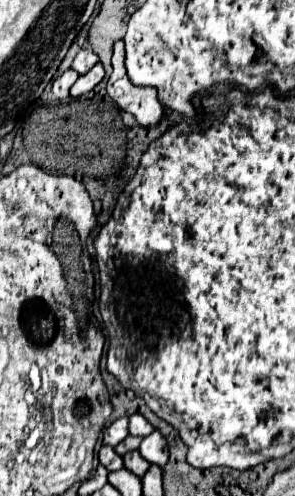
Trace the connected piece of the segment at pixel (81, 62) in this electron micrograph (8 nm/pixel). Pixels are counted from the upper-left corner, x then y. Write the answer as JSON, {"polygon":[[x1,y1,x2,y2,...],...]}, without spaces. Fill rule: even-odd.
{"polygon":[[81,49,81,51,77,53,77,57,75,57,75,61,73,61,71,67,83,75,83,73,87,73,97,61,99,61,99,57,97,57,91,49]]}

